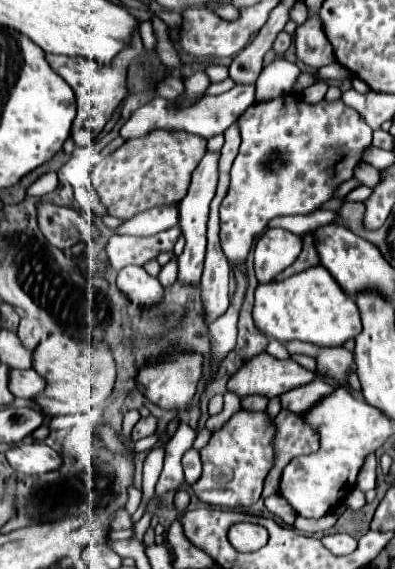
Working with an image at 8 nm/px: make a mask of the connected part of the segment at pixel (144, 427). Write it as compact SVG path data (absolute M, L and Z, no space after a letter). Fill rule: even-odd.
M148 415L148 417L140 417L140 421L134 425L134 441L148 437L156 431L156 417Z

